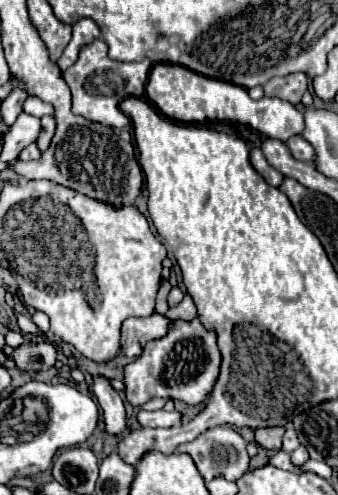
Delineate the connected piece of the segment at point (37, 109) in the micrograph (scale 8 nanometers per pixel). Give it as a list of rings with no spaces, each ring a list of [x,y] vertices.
[[[31,96],[31,98],[27,98],[25,100],[25,106],[23,106],[23,110],[25,112],[31,112],[33,116],[45,116],[45,114],[53,114],[55,112],[55,108],[51,106],[51,104],[47,104],[47,102],[43,102],[41,98],[37,98],[37,96]]]

